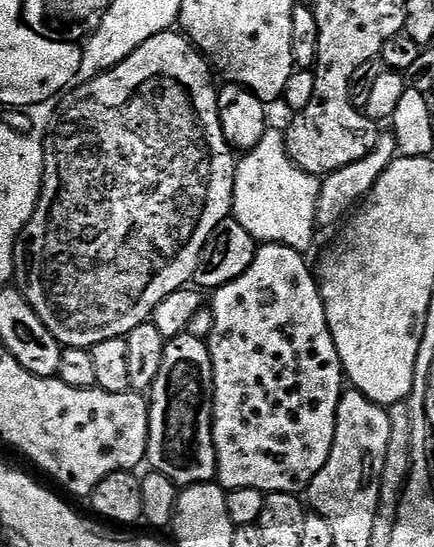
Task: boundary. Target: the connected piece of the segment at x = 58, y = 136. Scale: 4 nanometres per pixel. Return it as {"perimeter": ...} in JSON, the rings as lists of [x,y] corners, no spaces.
{"perimeter":[[[169,31],[146,39],[142,47],[126,55],[126,59],[119,61],[113,69],[91,77],[86,84],[75,86],[59,98],[44,139],[44,182],[40,198],[30,223],[26,223],[24,228],[22,247],[17,248],[16,259],[22,273],[24,269],[29,303],[59,339],[61,346],[88,351],[106,339],[127,338],[134,327],[145,324],[153,316],[168,295],[187,286],[195,278],[198,259],[202,255],[202,247],[206,247],[206,239],[210,239],[210,231],[230,216],[238,157],[222,131],[218,107],[220,95],[217,82],[212,82],[212,73],[213,66],[191,39],[183,32]]]}

